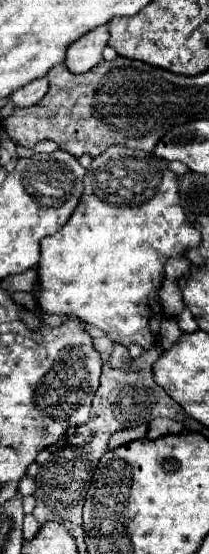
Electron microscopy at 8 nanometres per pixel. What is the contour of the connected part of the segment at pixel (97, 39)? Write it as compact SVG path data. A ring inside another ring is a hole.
M101 25L93 29L91 33L85 33L81 39L69 45L65 65L73 73L85 73L93 69L101 59L103 59L103 49L107 47L109 41L109 27Z

